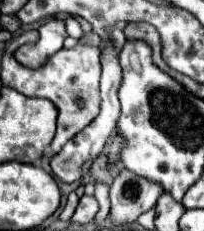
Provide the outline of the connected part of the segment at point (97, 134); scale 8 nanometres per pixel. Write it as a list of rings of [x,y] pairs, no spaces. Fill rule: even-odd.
[[[111,45],[101,53],[101,65],[103,65],[103,73],[101,73],[101,113],[99,113],[99,117],[91,125],[87,125],[81,133],[77,133],[71,141],[67,141],[67,145],[51,159],[51,169],[53,169],[55,177],[59,177],[65,183],[73,183],[73,181],[83,179],[83,175],[91,169],[91,163],[103,151],[107,139],[111,137],[111,133],[117,125],[119,113],[121,113],[119,99],[117,99],[117,89],[119,89],[119,81],[121,81],[121,67],[117,61],[117,53],[113,51]]]

